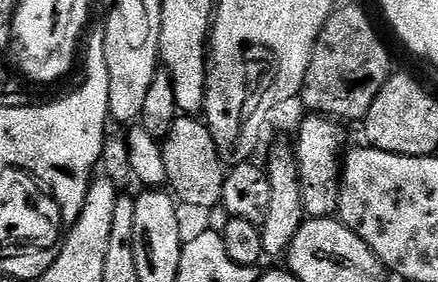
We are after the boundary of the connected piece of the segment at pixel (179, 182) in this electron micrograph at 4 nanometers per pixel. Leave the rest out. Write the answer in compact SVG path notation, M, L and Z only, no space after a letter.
M194 115L178 116L172 123L168 135L161 142L161 146L164 168L168 170L166 185L169 192L183 206L191 205L192 208L203 211L219 208L224 195L224 179L228 169L205 120Z

